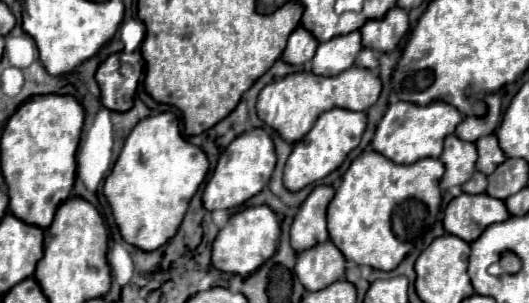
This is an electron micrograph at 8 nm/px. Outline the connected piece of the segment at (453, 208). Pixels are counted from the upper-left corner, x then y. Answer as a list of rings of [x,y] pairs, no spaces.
[[[460,194],[444,210],[444,230],[474,242],[490,224],[504,222],[510,216],[506,204],[488,194]]]

